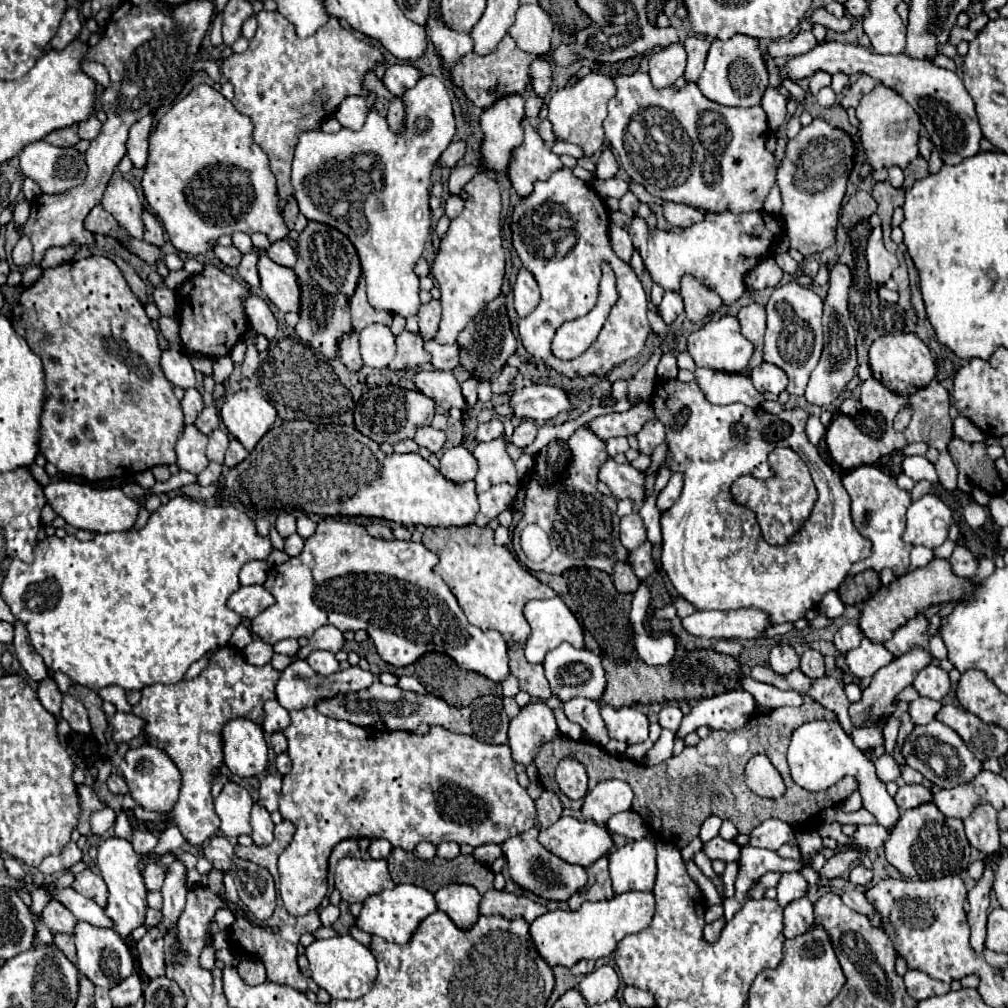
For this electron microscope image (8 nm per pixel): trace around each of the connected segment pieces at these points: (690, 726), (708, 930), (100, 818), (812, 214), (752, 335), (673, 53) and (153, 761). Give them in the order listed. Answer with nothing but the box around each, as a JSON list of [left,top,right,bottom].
[[675,690,755,738],[703,918,725,942],[89,807,118,835],[777,118,857,257],[737,302,765,376],[649,42,687,88],[119,742,181,812]]

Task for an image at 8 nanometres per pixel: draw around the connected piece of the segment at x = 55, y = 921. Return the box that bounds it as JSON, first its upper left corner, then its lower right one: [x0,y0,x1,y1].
[41,900,77,934]

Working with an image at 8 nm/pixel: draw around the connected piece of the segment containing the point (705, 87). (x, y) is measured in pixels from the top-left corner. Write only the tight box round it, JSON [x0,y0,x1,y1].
[697,34,769,108]

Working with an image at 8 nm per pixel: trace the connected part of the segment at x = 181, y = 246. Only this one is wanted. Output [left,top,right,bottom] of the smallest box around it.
[143,84,289,254]

